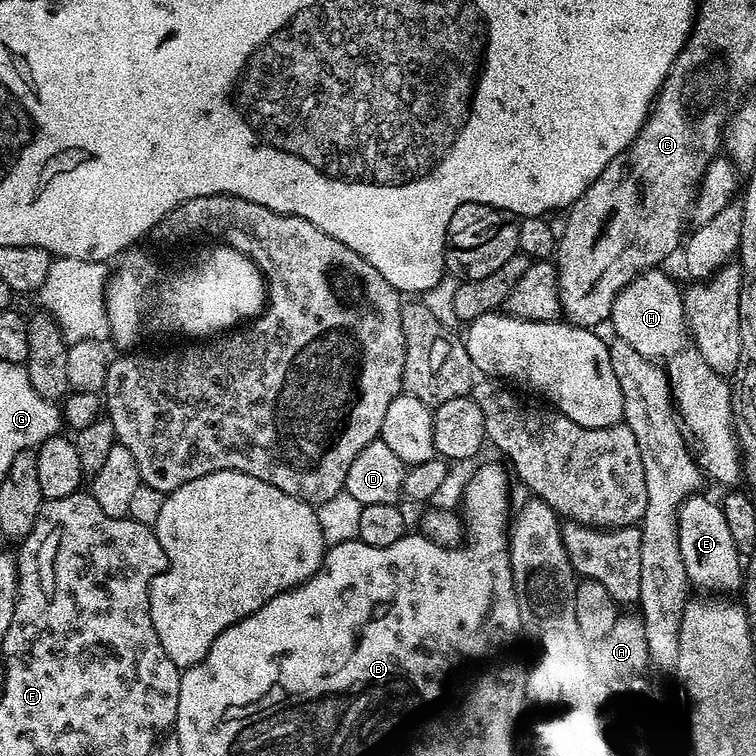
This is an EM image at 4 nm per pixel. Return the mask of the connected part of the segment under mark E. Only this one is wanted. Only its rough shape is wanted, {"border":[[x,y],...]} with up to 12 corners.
{"border":[[714,499],[680,505],[689,585],[732,594],[742,557]]}

